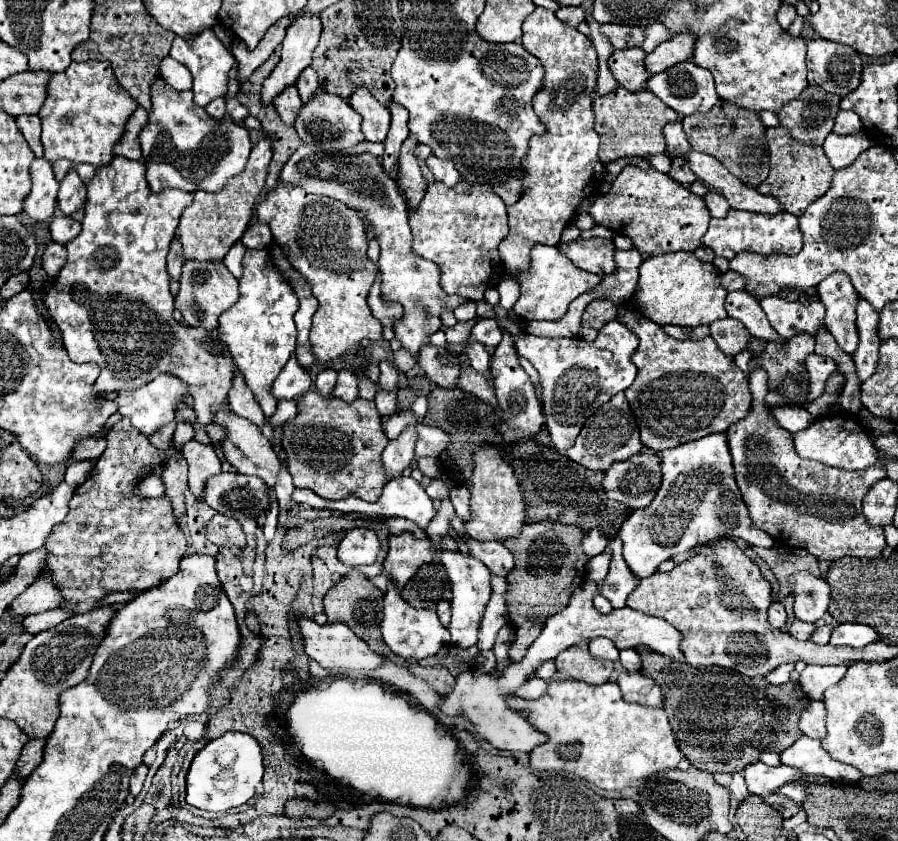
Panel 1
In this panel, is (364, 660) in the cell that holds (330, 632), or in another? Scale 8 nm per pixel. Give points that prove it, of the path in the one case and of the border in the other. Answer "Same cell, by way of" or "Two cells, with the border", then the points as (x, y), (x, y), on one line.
Same cell, by way of (339, 638), (355, 658)

